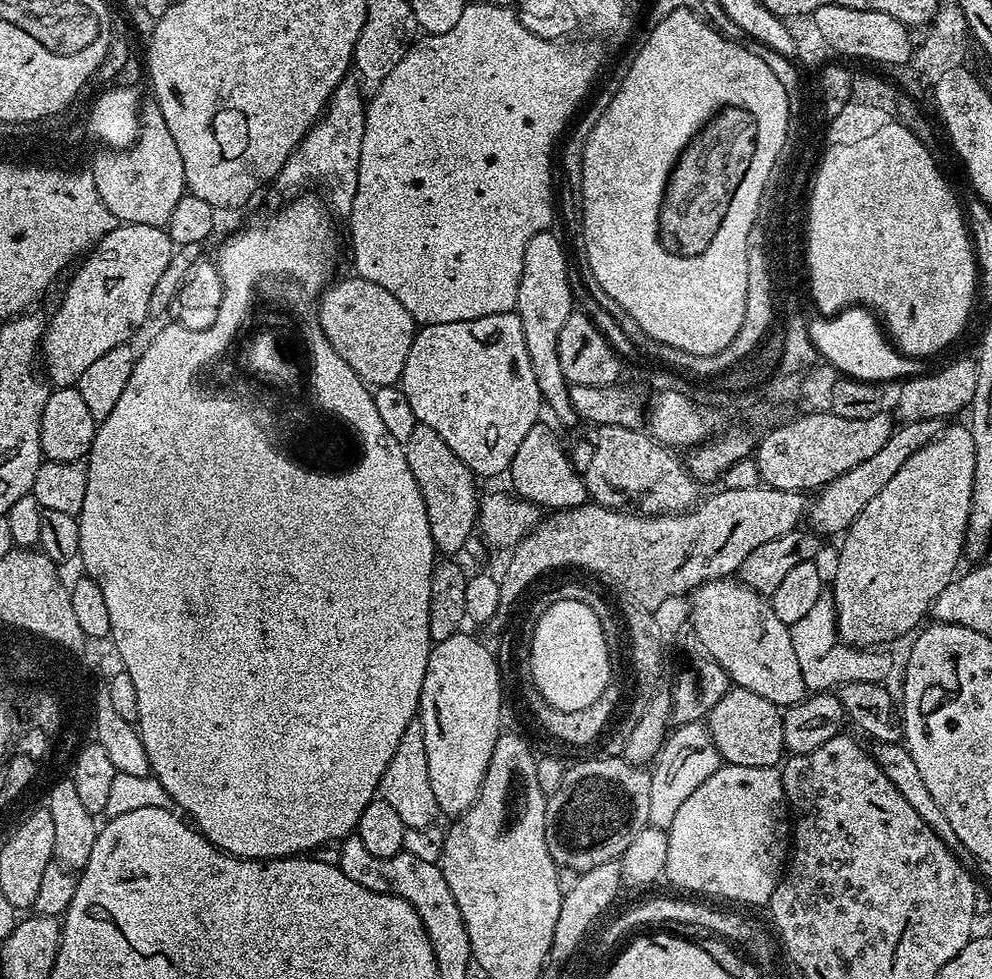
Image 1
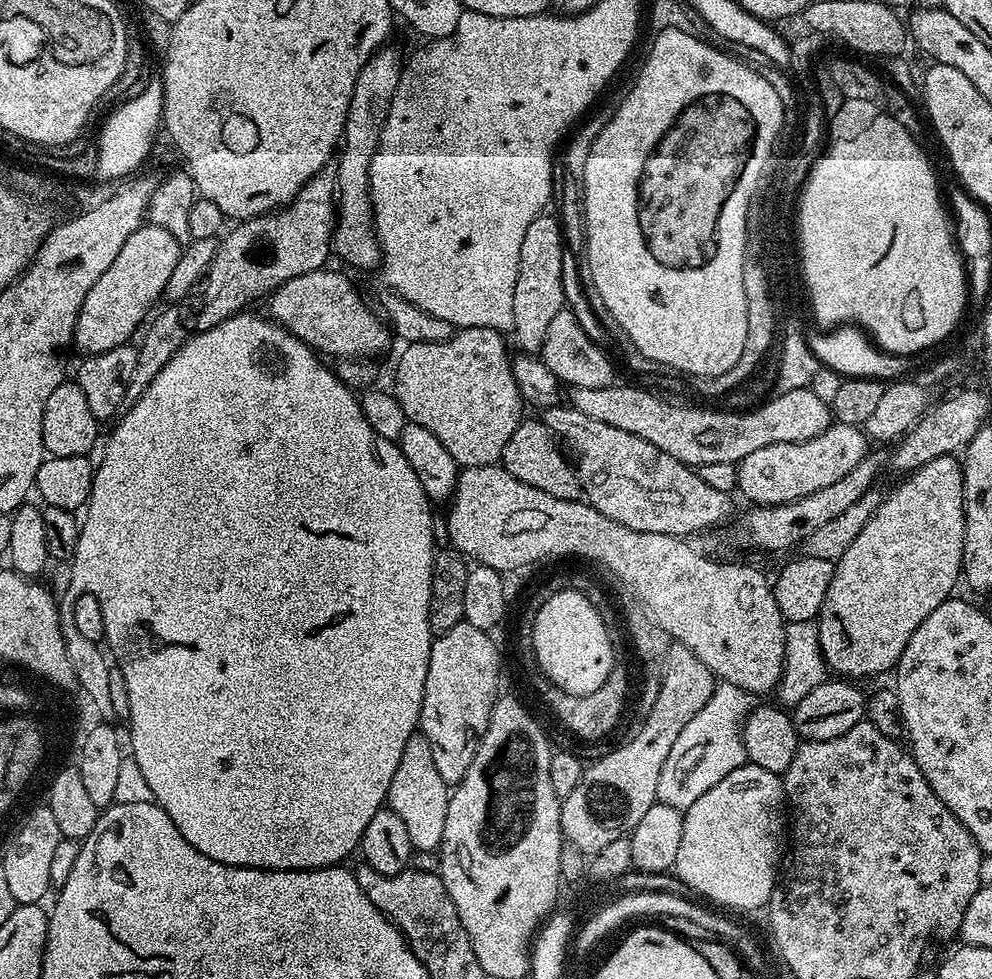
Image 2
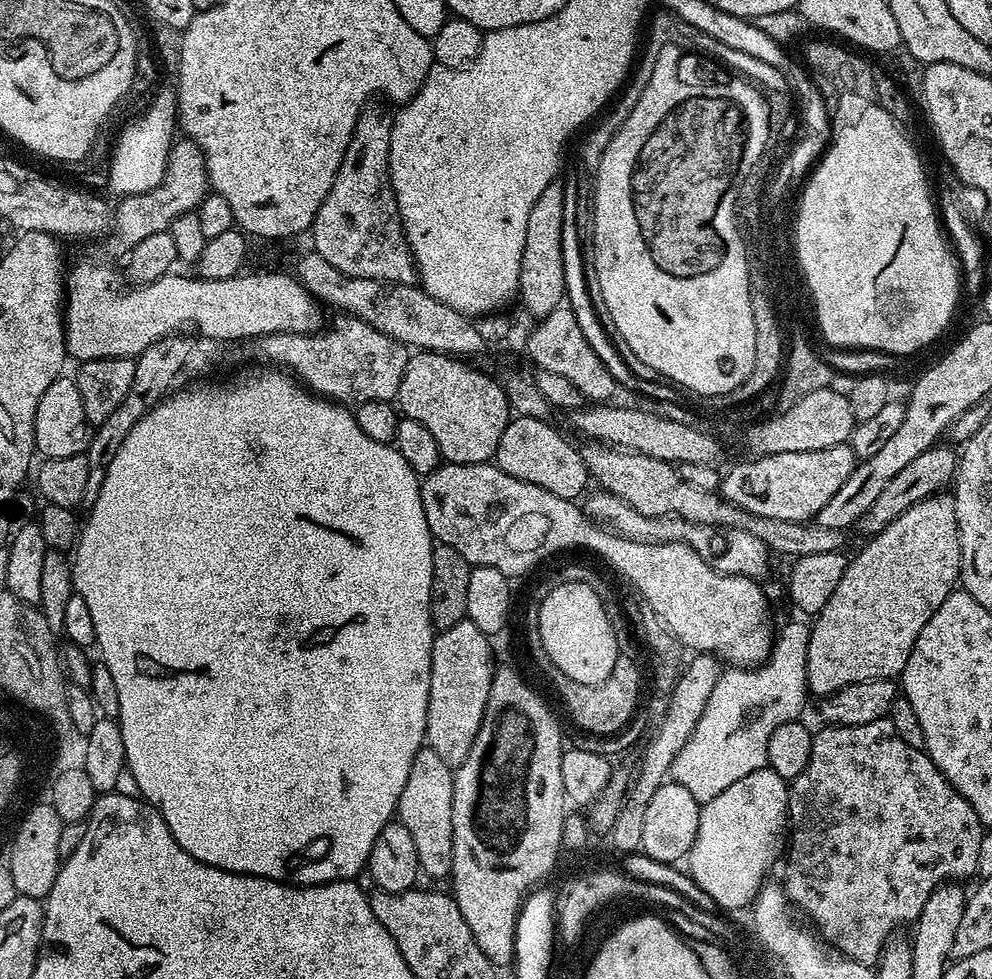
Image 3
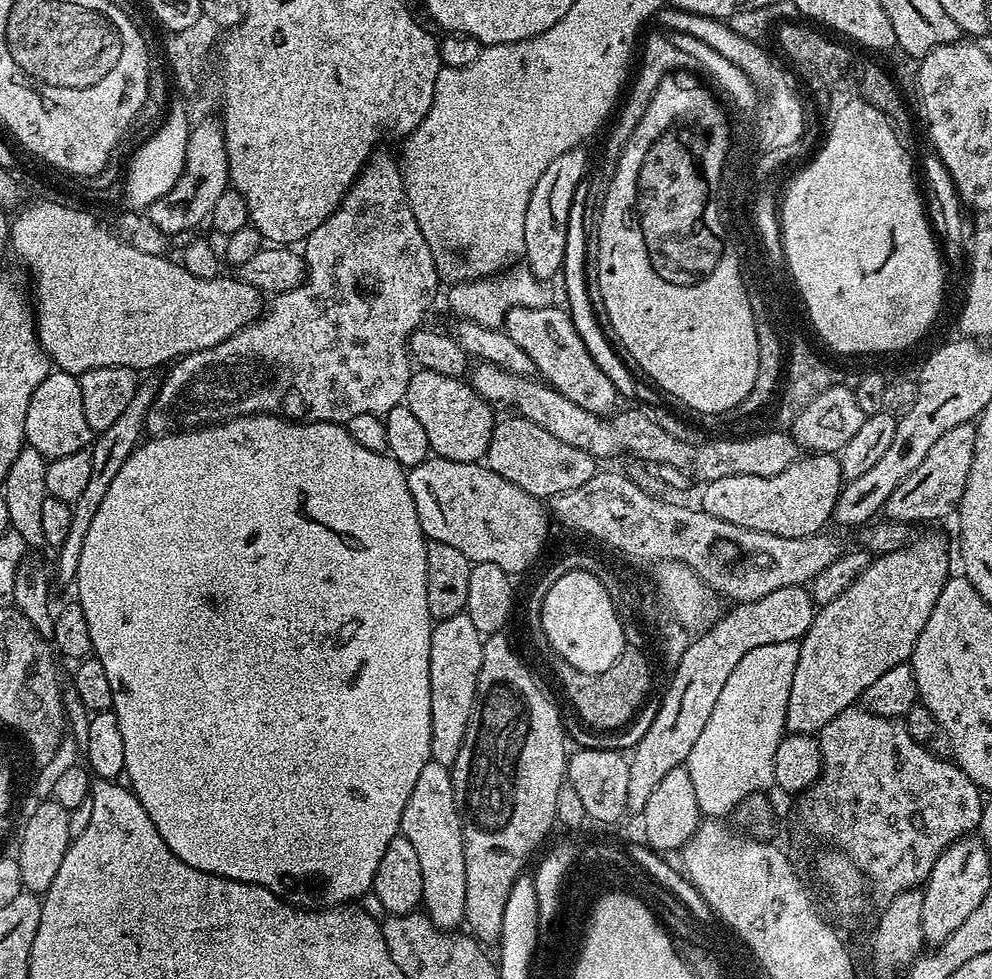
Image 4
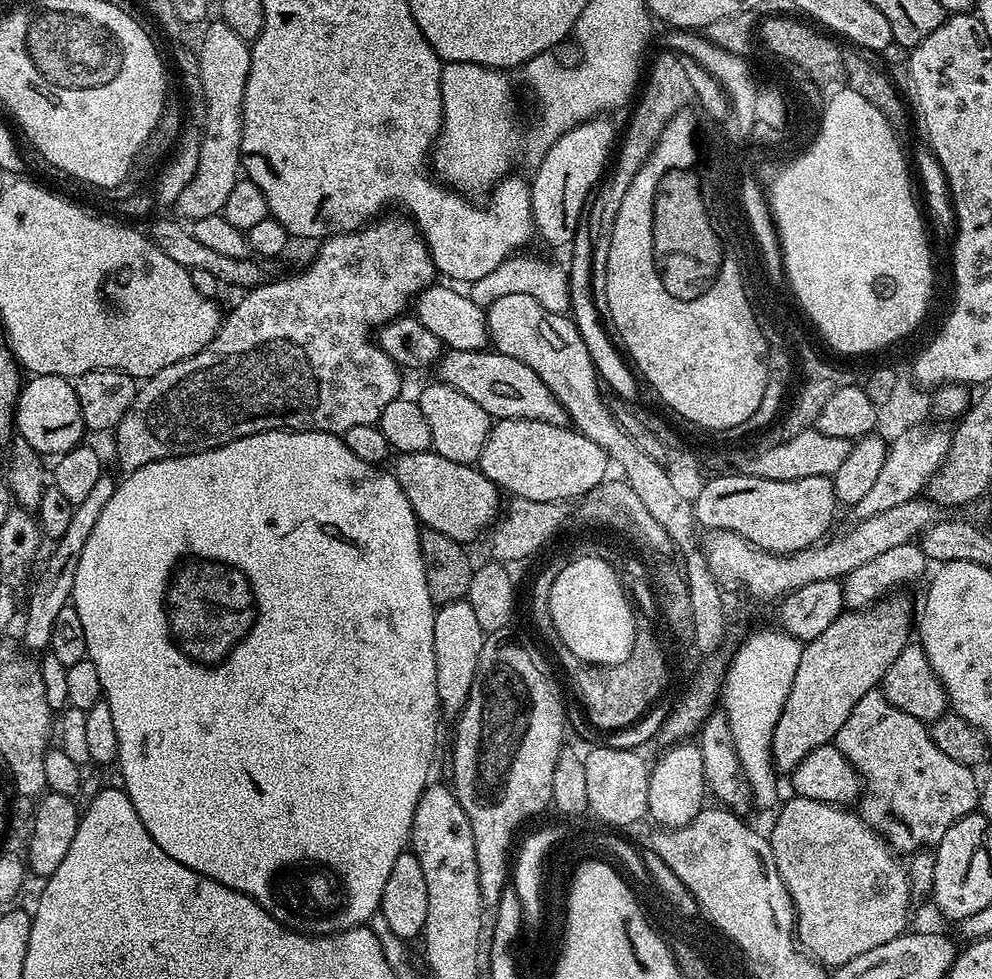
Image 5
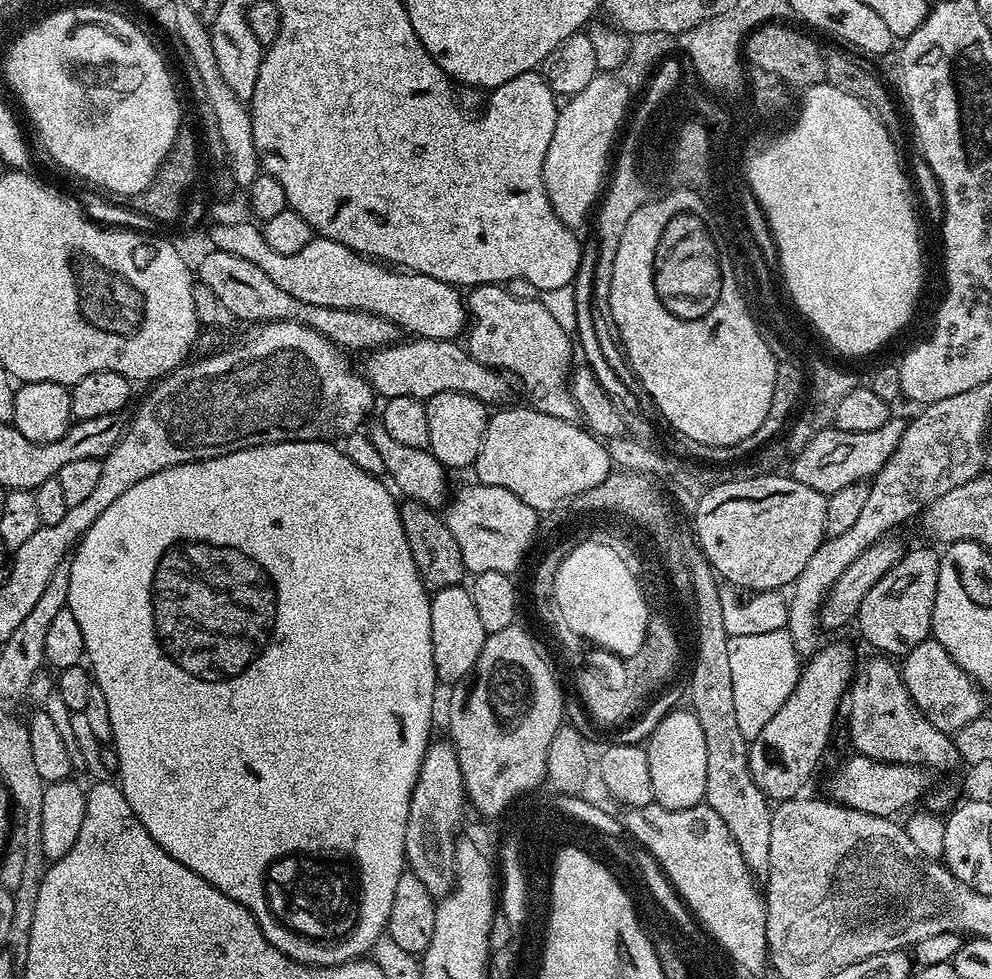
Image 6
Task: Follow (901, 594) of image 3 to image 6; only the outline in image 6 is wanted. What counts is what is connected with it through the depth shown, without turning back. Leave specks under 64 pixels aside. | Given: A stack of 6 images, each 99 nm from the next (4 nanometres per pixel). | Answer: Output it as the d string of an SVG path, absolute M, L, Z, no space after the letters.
M828 644L816 649L816 653L807 657L806 663L801 667L800 677L794 686L794 694L782 702L782 710L766 722L762 734L751 737L748 745L748 761L750 762L750 774L762 790L762 794L767 796L769 801L779 802L799 797L804 787L808 784L808 779L816 772L816 767L820 764L820 759L824 756L824 751L828 748L828 742L832 738L832 727L836 724L836 715L841 715L842 705L850 691L850 685L855 677L858 667L858 659L852 653L852 648L848 644Z

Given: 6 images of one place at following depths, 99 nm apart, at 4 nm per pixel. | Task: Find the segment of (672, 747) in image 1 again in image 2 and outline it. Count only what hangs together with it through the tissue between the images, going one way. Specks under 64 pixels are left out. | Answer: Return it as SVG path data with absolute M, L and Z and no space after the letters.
M717 683L714 694L686 726L682 726L682 734L678 734L678 742L670 749L670 754L662 766L662 774L658 774L658 790L656 798L659 803L687 810L710 790L710 786L718 786L726 774L738 770L746 763L748 755L744 749L744 721L754 707L753 697L738 686Z

